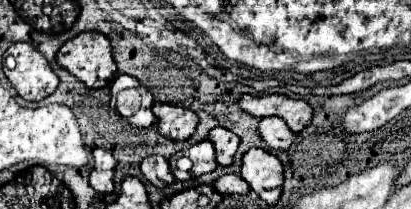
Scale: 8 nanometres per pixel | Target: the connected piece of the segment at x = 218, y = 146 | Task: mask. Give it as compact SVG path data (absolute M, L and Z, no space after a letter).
M213 128L209 134L209 140L213 142L215 150L217 150L217 162L221 166L229 166L235 158L235 152L239 148L239 136L225 130L225 128Z

